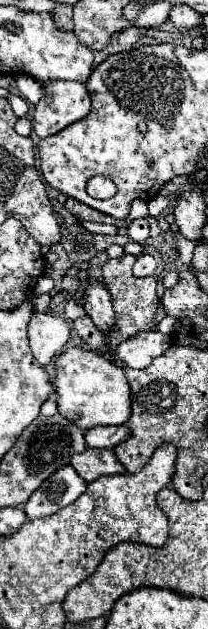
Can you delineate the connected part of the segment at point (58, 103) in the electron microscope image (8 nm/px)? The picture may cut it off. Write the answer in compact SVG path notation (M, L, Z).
M53 81L45 87L45 99L35 105L33 131L37 137L49 137L91 113L91 99L85 83Z

